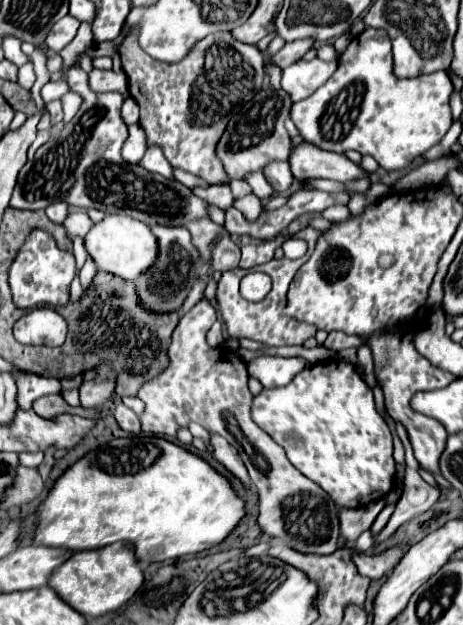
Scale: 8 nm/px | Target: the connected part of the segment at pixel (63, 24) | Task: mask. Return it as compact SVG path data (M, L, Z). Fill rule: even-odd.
M64 16L60 22L54 24L54 28L48 34L48 48L54 52L60 52L64 46L68 46L72 42L72 38L76 36L80 22L72 16Z

